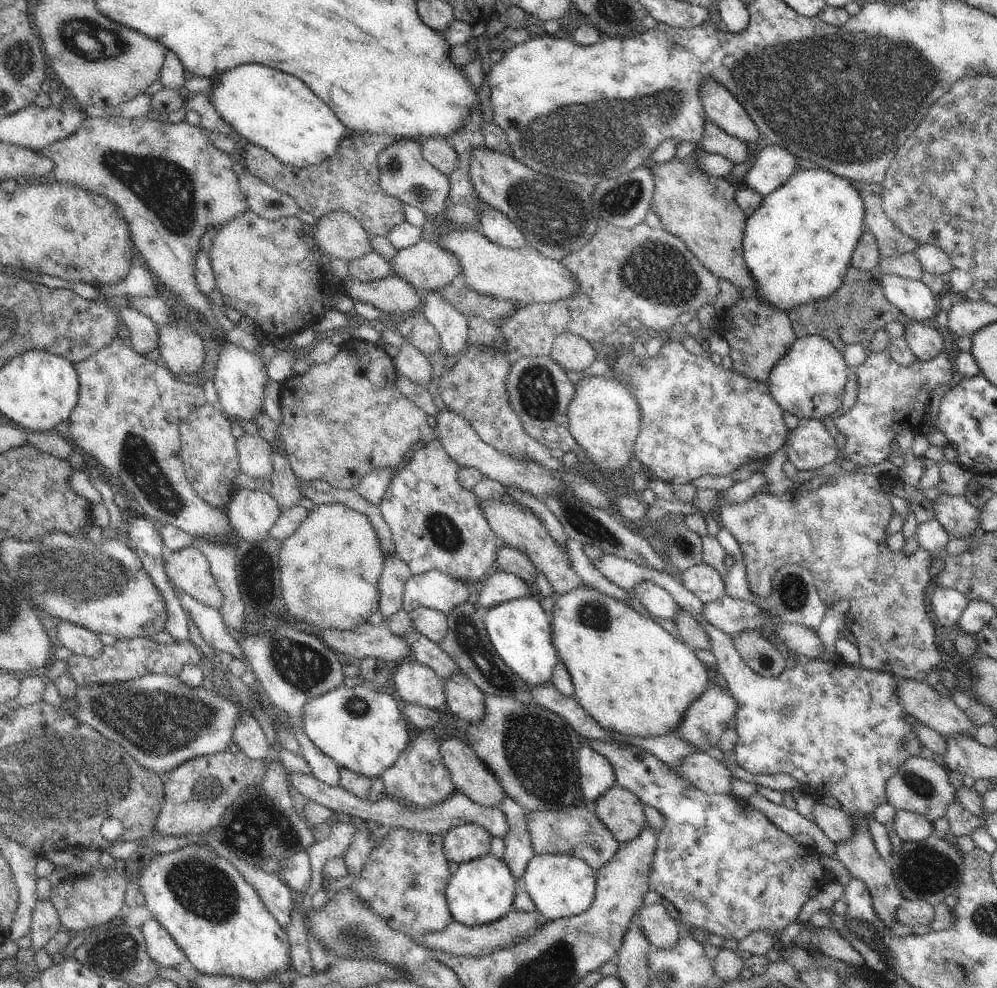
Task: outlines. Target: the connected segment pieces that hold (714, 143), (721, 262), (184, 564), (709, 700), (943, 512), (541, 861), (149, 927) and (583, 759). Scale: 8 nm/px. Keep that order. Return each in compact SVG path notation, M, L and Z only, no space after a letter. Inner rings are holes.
M710 120L706 122L704 137L698 142L697 146L724 156L732 162L732 164L752 164L754 156L750 155L748 144L738 138L729 136L723 132L715 123Z
M693 154L682 159L672 158L664 164L654 164L652 157L648 157L642 166L650 168L654 176L654 194L649 208L660 215L664 230L681 238L716 278L732 282L742 293L752 292L756 280L752 280L742 256L747 216L735 199L739 183L730 177L708 176L708 172L698 166L695 168L694 162L696 157Z
M192 544L176 552L167 551L163 565L175 588L218 610L224 600L224 594L220 592L212 574L212 566L200 548Z
M724 684L710 685L685 713L681 726L674 732L697 747L697 752L706 753L710 748L718 747L720 736L728 729L729 722L735 718L739 705L735 697Z
M940 494L935 504L935 518L940 520L950 539L967 538L979 528L981 513L964 495Z
M565 854L535 855L528 864L521 883L534 902L535 909L548 921L580 915L590 908L595 898L597 872L584 860Z
M158 919L145 921L141 930L150 958L160 966L176 968L186 961L186 955L180 950L168 930L158 922Z
M589 745L582 746L578 765L580 784L586 800L596 801L616 784L612 764Z

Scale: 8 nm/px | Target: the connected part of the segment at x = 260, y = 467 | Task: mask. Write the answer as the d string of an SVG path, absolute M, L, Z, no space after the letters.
M237 431L236 434L239 470L249 477L267 478L272 482L276 475L271 444L259 434L250 435L242 431Z

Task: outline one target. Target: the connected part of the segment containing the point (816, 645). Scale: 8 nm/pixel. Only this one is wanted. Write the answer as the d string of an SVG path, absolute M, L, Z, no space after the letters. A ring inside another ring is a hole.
M782 623L776 632L789 652L796 654L800 659L816 659L825 652L824 644L817 632L806 626L797 623Z

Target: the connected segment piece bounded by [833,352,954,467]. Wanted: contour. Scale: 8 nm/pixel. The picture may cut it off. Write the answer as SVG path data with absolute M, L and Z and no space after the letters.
M888 352L868 354L866 362L854 368L859 390L854 406L844 416L833 421L846 436L845 451L848 460L860 466L880 465L885 462L896 444L896 436L908 429L922 434L921 426L929 416L930 393L939 383L950 383L953 359L942 352L928 362L919 359L907 366L895 362Z

